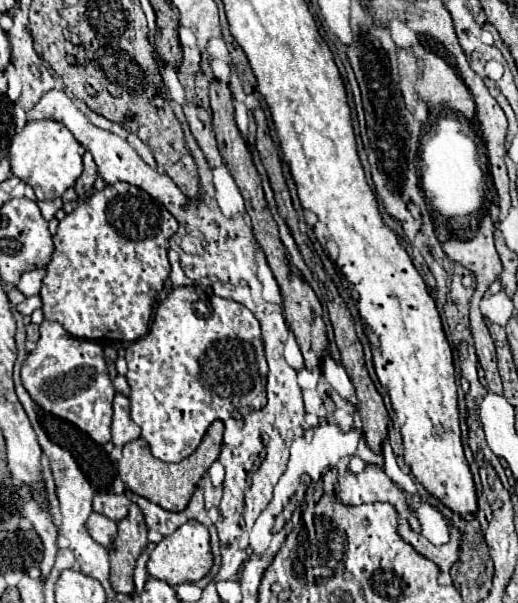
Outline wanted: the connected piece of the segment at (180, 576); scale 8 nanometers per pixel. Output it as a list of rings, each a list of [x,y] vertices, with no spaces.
[[[187,521],[185,525],[181,525],[175,533],[167,535],[151,553],[149,561],[147,561],[147,571],[151,577],[161,579],[169,585],[179,585],[179,583],[193,583],[203,579],[209,569],[213,567],[213,555],[211,555],[211,547],[209,547],[209,531],[205,525],[201,525],[199,521]]]

